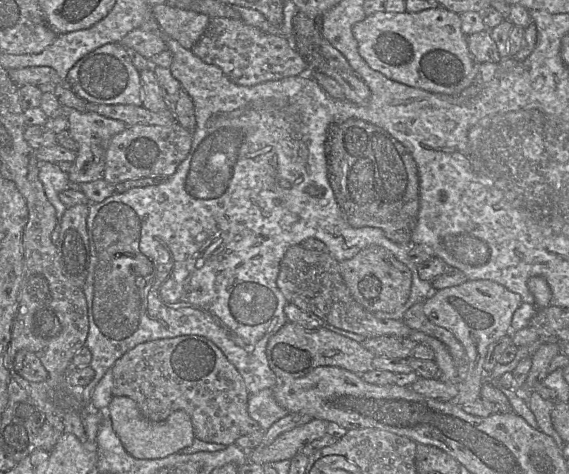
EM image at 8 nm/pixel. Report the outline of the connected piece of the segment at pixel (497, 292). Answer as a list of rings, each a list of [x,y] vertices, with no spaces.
[[[469,280],[460,285],[431,292],[423,302],[426,317],[435,325],[449,330],[463,345],[468,366],[457,382],[458,393],[450,402],[462,406],[481,398],[481,386],[485,380],[484,360],[488,346],[510,333],[512,316],[522,303],[521,296],[491,280]]]

